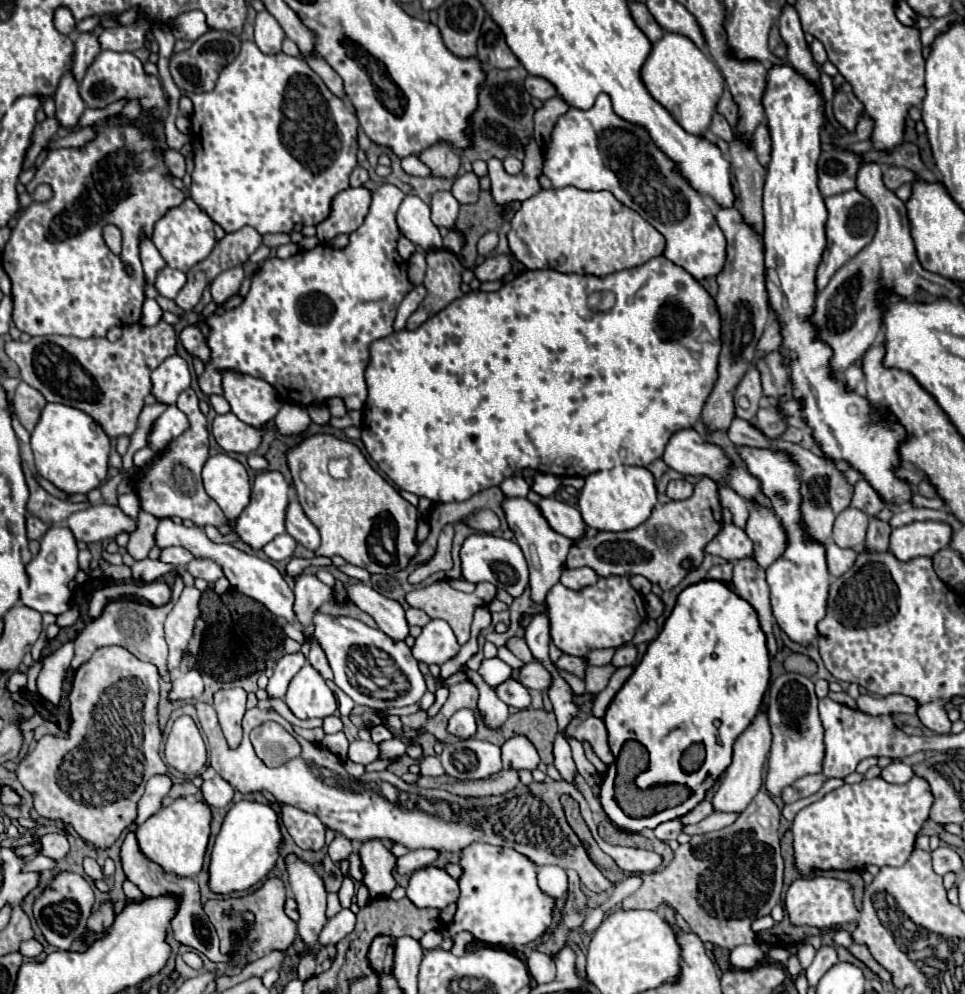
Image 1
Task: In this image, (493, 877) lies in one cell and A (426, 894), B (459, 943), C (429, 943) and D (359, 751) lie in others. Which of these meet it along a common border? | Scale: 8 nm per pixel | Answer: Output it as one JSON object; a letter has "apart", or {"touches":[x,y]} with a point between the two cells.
{"A":{"touches":[458,890]},"B":{"touches":[458,933]},"C":{"touches":[442,938]},"D":"apart"}

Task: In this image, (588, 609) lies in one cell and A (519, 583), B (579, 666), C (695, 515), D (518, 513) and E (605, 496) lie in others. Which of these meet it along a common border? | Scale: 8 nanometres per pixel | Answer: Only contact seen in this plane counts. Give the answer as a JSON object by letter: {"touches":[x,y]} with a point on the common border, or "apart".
{"A":"apart","B":{"touches":[574,655]},"C":{"touches":[615,575]},"D":{"touches":[549,590]},"E":"apart"}

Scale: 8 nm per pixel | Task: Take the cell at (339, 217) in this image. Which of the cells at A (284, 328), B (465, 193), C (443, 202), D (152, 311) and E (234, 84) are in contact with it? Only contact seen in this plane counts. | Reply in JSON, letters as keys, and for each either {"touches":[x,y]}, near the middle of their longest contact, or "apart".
{"A":{"touches":[365,215]},"B":"apart","C":"apart","D":"apart","E":{"touches":[330,205]}}

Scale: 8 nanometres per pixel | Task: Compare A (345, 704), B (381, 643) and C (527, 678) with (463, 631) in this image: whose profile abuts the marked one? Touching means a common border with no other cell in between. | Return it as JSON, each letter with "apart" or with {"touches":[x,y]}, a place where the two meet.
{"A":"apart","B":"apart","C":"apart"}

